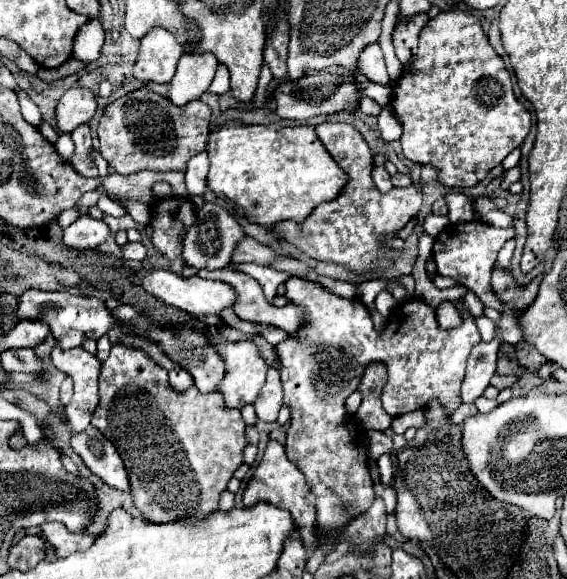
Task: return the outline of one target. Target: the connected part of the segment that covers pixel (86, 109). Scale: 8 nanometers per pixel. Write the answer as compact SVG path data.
M68 89L56 105L56 129L72 133L96 113L96 97L90 89Z

